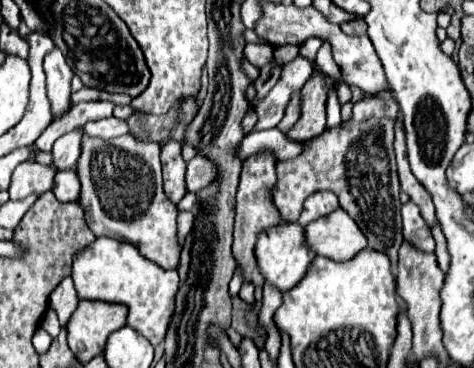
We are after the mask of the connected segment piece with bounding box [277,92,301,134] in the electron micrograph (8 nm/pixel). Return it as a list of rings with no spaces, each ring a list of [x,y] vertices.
[[[293,92],[291,100],[289,100],[289,104],[287,104],[287,108],[285,108],[285,116],[283,116],[283,120],[277,124],[277,128],[279,128],[283,134],[287,134],[289,128],[293,128],[293,124],[299,120],[299,116],[301,116],[301,92]]]

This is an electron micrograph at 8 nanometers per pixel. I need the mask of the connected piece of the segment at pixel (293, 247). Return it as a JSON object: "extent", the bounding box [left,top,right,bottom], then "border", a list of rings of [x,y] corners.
{"extent":[255,224,315,292],"border":[[[281,224],[281,226],[273,226],[269,230],[265,230],[255,246],[255,256],[259,262],[259,268],[265,276],[265,280],[273,286],[277,286],[279,290],[287,292],[289,288],[293,288],[297,282],[301,282],[309,270],[309,266],[315,260],[315,252],[307,246],[305,242],[305,228],[301,224]]]}

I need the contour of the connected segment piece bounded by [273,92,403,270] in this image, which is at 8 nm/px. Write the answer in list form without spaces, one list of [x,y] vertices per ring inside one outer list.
[[[383,92],[381,96],[363,96],[359,102],[353,104],[353,114],[349,122],[343,122],[335,128],[327,128],[321,136],[315,136],[311,142],[303,142],[303,152],[293,160],[279,160],[277,162],[277,188],[273,188],[273,204],[281,212],[285,222],[297,222],[301,214],[301,206],[307,196],[319,190],[331,190],[337,198],[341,208],[357,222],[365,238],[369,240],[369,248],[381,250],[391,258],[393,270],[397,268],[397,250],[403,242],[401,232],[401,202],[399,202],[399,178],[395,166],[395,152],[393,152],[393,124],[399,116],[399,104],[393,92]]]

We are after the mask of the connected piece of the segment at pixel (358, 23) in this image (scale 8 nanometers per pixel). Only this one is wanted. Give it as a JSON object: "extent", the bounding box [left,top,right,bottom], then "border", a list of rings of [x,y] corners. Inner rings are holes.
{"extent":[341,20,367,36],"border":[[[355,20],[355,24],[341,24],[341,30],[347,36],[361,36],[367,32],[367,24],[363,20]]]}

